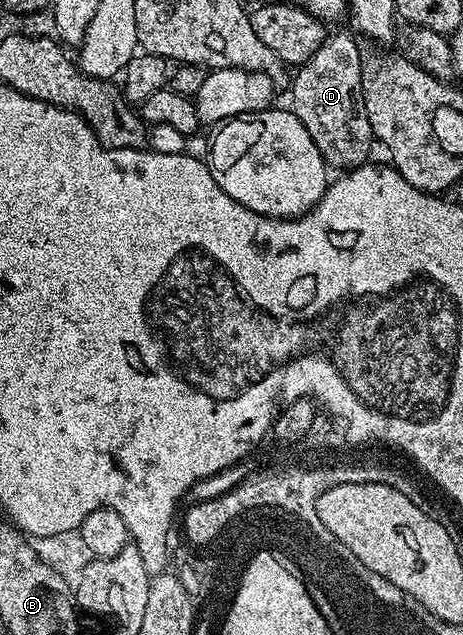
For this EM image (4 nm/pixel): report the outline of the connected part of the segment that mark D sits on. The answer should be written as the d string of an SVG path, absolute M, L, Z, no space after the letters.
M348 32L325 35L315 54L295 69L290 111L306 126L329 169L351 170L369 163L374 137L364 105L365 71L360 48Z

